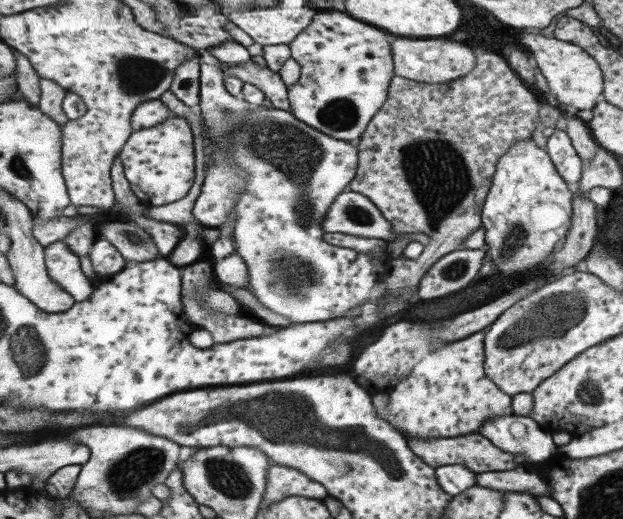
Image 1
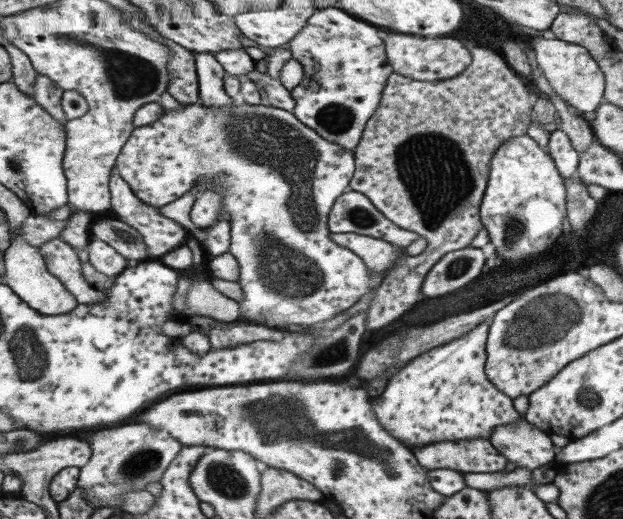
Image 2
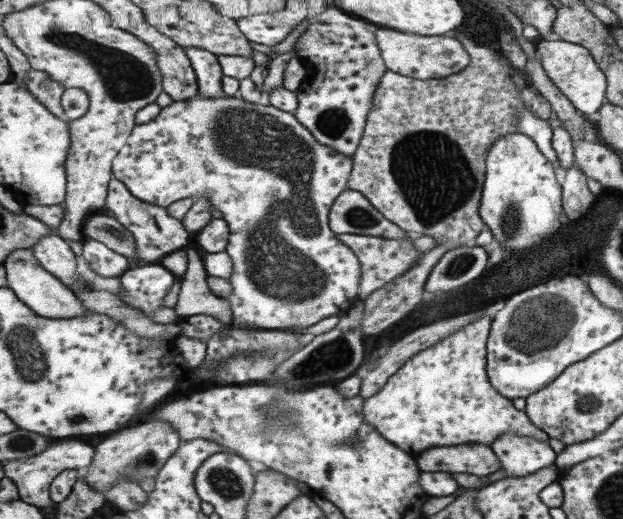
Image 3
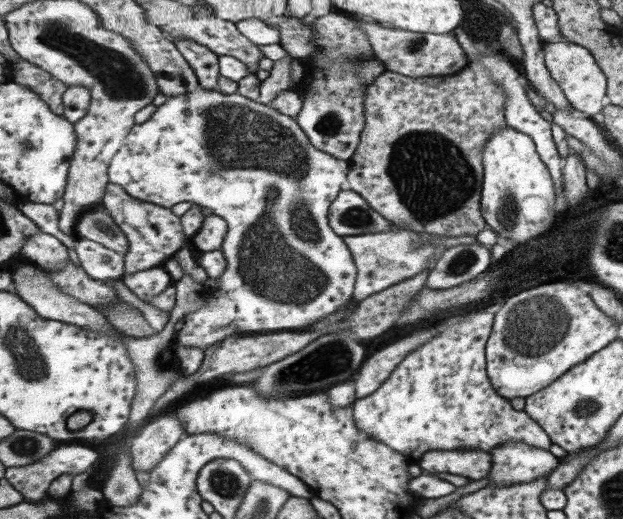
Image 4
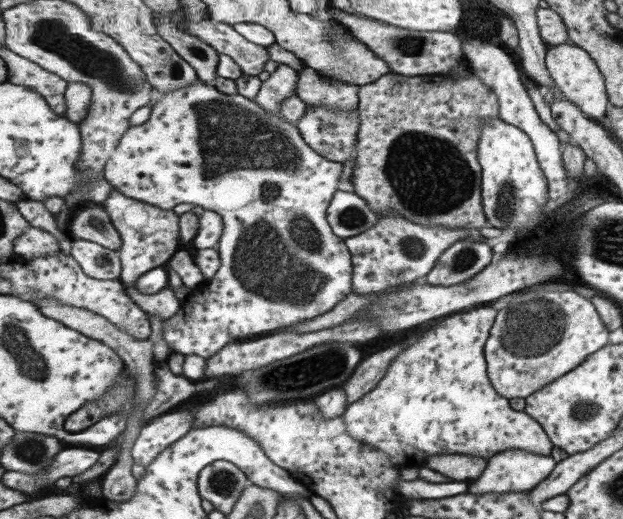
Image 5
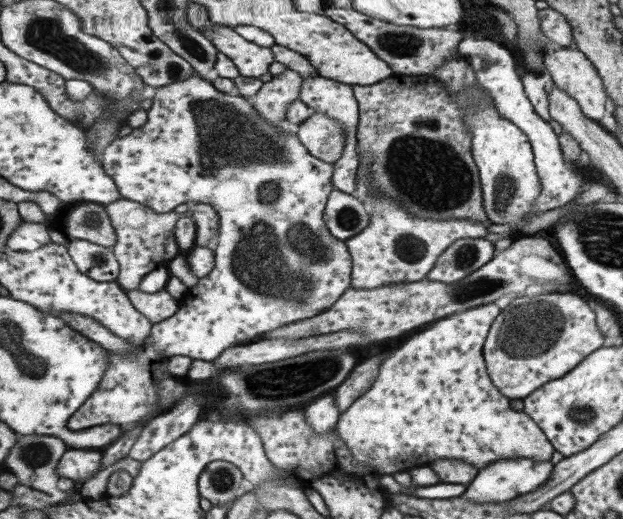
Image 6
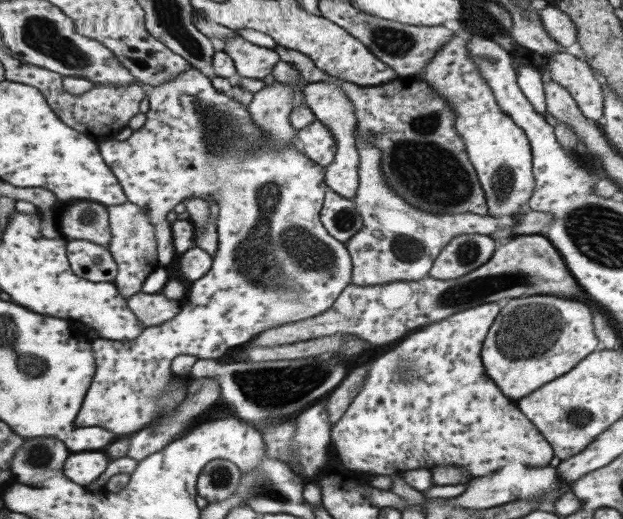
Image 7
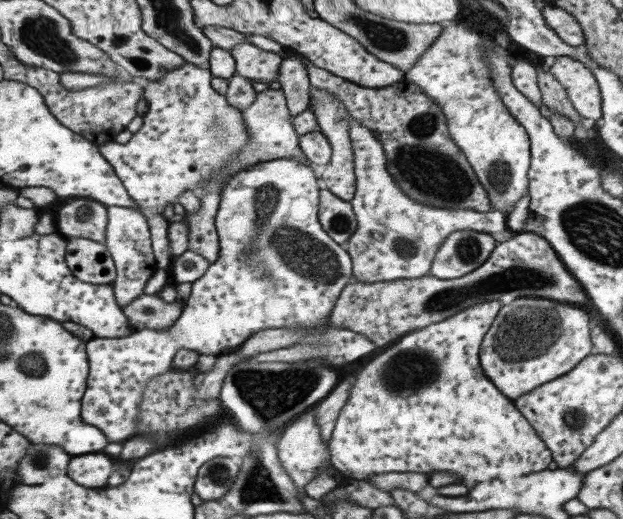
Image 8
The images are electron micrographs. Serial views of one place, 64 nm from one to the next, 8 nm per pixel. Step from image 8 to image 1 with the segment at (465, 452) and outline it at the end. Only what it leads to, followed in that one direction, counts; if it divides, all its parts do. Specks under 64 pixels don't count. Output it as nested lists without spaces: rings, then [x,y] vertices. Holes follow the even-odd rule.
[[[487,330],[472,332],[472,335],[467,338],[448,343],[445,347],[429,353],[411,371],[406,380],[398,382],[393,390],[389,391],[391,398],[389,399],[389,411],[383,416],[384,419],[389,421],[393,428],[403,433],[406,438],[421,436],[421,438],[429,439],[455,438],[455,436],[465,436],[471,432],[479,434],[485,422],[499,418],[499,416],[513,415],[512,396],[500,390],[485,372],[485,338],[487,335]]]

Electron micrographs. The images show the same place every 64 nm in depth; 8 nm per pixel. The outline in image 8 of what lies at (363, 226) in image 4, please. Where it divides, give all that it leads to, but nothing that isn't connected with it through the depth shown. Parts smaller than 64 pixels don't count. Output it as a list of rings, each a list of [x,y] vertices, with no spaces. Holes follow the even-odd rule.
[[[326,187],[321,191],[320,222],[343,248],[347,248],[348,240],[360,226],[351,201],[341,200]]]

